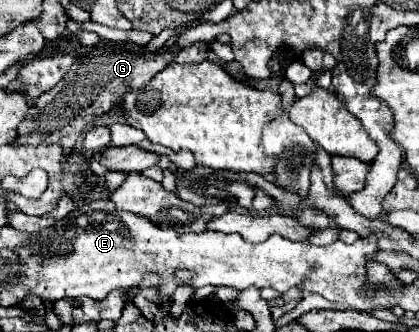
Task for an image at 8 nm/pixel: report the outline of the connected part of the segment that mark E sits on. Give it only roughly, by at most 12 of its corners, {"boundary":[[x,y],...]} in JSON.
{"boundary":[[110,199],[30,237],[18,279],[50,303],[146,273],[192,287],[302,285],[356,311],[400,283],[376,237],[316,247],[176,235]]}

